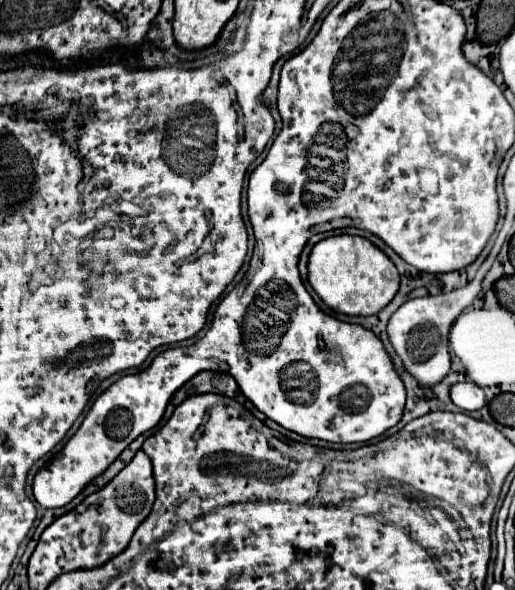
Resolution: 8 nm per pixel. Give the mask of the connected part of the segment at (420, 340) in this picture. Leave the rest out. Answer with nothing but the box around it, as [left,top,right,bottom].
[387,248,499,386]

